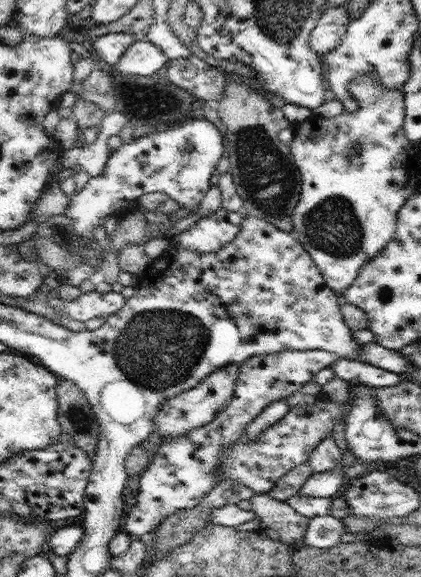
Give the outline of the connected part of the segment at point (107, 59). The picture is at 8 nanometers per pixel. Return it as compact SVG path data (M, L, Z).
M117 32L98 36L95 40L92 40L89 48L98 56L101 65L108 68L117 64L125 50L134 43L133 35L127 32Z

